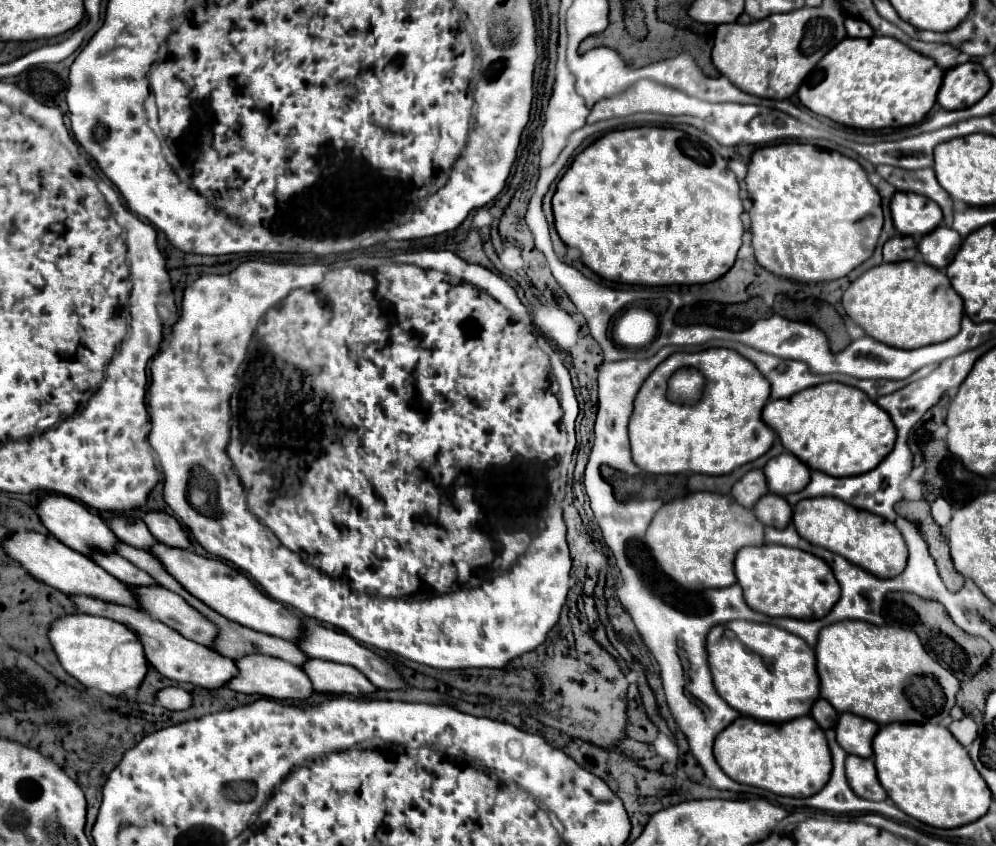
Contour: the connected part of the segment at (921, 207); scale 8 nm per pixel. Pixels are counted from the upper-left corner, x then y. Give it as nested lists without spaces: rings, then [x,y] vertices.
[[[896,192],[890,210],[894,228],[904,236],[924,236],[942,222],[942,210],[938,204],[920,194]]]

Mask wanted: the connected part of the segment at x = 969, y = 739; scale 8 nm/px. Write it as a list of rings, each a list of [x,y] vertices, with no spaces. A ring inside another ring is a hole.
[[[964,716],[962,720],[956,720],[948,726],[948,730],[952,732],[952,736],[962,744],[962,746],[970,746],[974,742],[976,736],[976,722],[968,716]]]

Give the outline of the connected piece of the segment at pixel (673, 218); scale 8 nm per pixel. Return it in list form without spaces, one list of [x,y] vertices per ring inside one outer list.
[[[628,128],[628,130],[614,130],[608,132],[604,138],[600,138],[598,142],[594,142],[592,146],[588,146],[586,150],[582,150],[572,166],[568,168],[568,172],[562,176],[562,180],[556,186],[556,194],[552,198],[552,210],[554,210],[554,228],[560,236],[560,240],[566,246],[578,248],[582,252],[582,262],[596,272],[598,276],[612,280],[612,282],[624,282],[624,284],[638,284],[638,286],[686,286],[686,284],[706,284],[706,282],[714,282],[720,276],[724,276],[730,266],[736,260],[738,248],[742,246],[742,234],[744,234],[744,226],[740,220],[740,214],[744,212],[742,208],[742,200],[738,198],[738,182],[736,176],[728,170],[726,160],[704,140],[694,138],[690,134],[684,134],[680,130],[674,128]]]

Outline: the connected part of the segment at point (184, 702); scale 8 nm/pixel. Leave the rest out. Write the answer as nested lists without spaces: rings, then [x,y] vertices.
[[[172,686],[172,688],[160,690],[156,702],[168,710],[186,710],[192,706],[192,696],[186,690]]]

